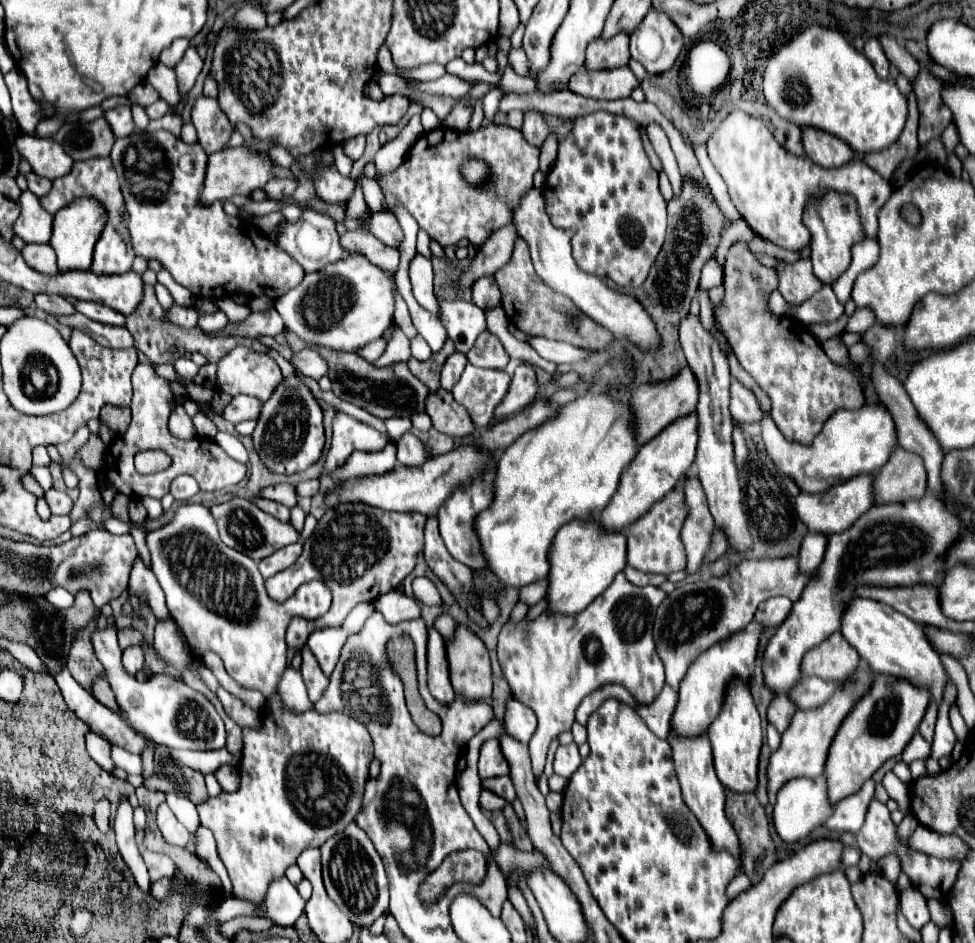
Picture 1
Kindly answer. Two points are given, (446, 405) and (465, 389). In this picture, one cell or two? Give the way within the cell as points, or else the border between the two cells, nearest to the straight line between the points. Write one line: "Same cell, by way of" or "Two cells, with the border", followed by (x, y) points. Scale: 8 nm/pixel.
Two cells, with the border (451, 392), (452, 396), (458, 401), (458, 404), (462, 404), (466, 408), (476, 428)

